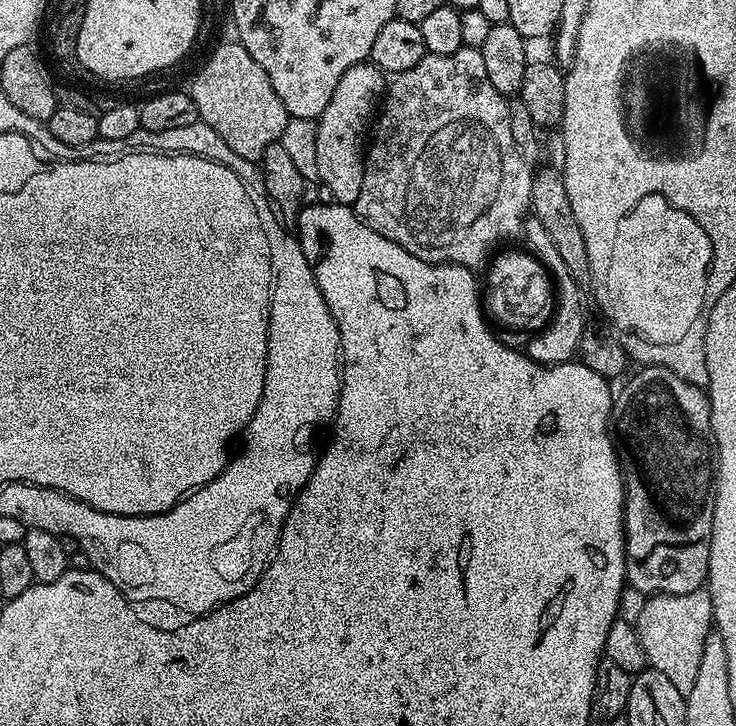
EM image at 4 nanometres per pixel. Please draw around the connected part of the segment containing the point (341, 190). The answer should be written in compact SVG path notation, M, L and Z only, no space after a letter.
M365 62L350 66L334 86L334 94L316 121L318 130L318 180L324 183L337 204L355 205L362 190L362 174L366 155L366 133L378 112L386 91L386 76L375 64Z

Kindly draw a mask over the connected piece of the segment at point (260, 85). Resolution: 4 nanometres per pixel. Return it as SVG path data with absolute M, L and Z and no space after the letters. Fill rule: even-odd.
M238 42L220 44L208 56L208 61L196 72L190 95L198 110L200 120L206 122L242 158L259 162L266 154L266 146L279 144L282 130L290 119L282 98L274 94L266 70L250 58Z

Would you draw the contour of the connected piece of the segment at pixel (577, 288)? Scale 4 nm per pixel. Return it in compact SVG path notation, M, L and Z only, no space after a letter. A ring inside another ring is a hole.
M532 218L525 223L523 235L528 236L527 247L531 249L535 257L547 269L549 276L554 281L554 288L558 295L555 297L554 315L547 324L535 333L526 347L526 355L539 364L567 364L579 353L580 343L586 335L584 328L584 308L580 305L581 285L566 270L566 262L558 255L558 250L554 247L554 242L550 239L550 234L542 230L542 222Z

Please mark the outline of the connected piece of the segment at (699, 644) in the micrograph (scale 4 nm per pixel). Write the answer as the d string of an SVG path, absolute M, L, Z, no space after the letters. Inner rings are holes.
M703 587L684 595L655 593L645 600L636 625L648 665L669 678L678 692L687 697L698 678L705 640L714 626L712 596Z

